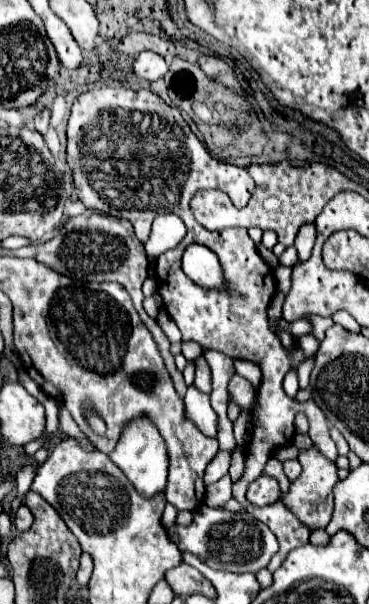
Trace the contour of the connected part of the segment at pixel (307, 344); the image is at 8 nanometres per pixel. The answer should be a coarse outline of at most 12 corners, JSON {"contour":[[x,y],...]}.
{"contour":[[311,334],[297,336],[295,344],[307,352],[315,354],[319,348]]}

